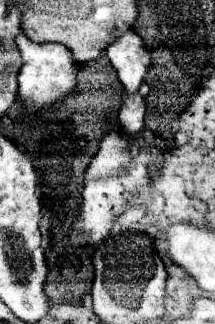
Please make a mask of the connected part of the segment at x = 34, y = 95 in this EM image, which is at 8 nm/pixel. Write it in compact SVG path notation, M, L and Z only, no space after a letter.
M23 32L17 36L19 54L23 58L23 66L19 70L19 98L23 104L35 112L43 112L53 108L57 102L65 100L75 92L77 86L77 72L81 70L81 64L73 60L69 48L63 44L35 44L31 42Z

